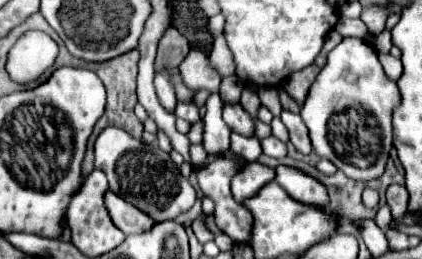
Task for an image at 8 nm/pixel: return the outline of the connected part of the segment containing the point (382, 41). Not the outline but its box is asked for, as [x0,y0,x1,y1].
[375,30,391,54]

